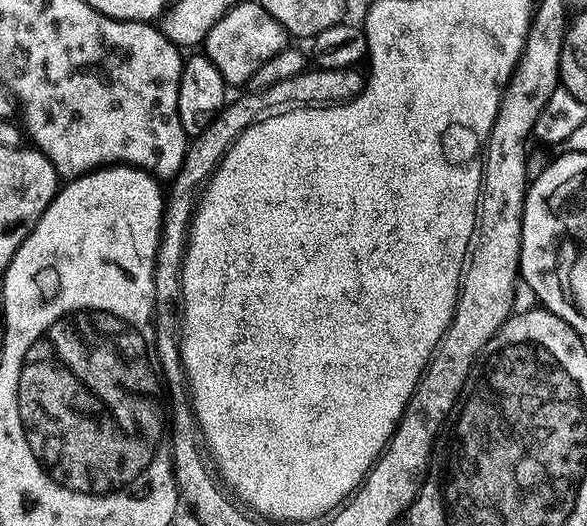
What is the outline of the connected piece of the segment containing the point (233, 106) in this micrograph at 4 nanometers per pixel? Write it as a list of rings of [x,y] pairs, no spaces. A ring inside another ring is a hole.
[[[271,87],[263,92],[248,92],[246,96],[238,100],[229,101],[215,117],[212,123],[204,129],[200,135],[193,137],[187,147],[185,162],[178,174],[173,177],[173,186],[168,190],[168,195],[164,204],[162,238],[158,245],[157,262],[160,265],[158,280],[160,280],[160,290],[165,290],[169,296],[174,296],[180,290],[180,278],[174,270],[181,267],[184,259],[186,237],[189,229],[189,222],[192,218],[194,202],[190,200],[190,194],[194,185],[203,182],[213,173],[219,165],[224,151],[229,149],[230,143],[237,139],[238,135],[246,130],[258,119],[259,113],[268,108],[274,102],[274,89]]]

